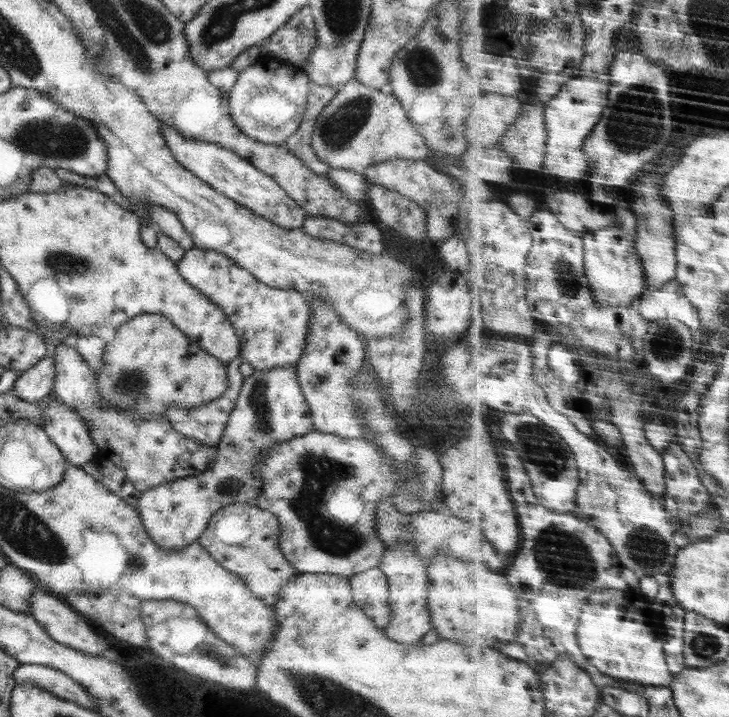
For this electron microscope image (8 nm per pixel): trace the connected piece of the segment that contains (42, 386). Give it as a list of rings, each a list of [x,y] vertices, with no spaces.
[[[46,356],[32,368],[18,374],[11,393],[29,403],[36,403],[42,398],[52,395],[54,388],[54,358]]]

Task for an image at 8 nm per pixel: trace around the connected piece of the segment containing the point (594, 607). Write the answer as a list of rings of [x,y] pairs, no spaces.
[[[610,587],[594,591],[594,598],[586,602],[582,611],[577,634],[578,642],[582,642],[584,655],[604,674],[632,682],[642,682],[644,685],[673,685],[675,677],[669,668],[661,626],[651,611],[642,605],[639,591],[630,587]]]

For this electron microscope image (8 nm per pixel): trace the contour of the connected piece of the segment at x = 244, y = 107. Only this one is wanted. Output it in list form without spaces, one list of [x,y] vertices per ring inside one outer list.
[[[262,58],[240,71],[228,93],[228,110],[242,134],[257,142],[270,145],[284,144],[300,126],[309,78],[301,68],[273,58]]]

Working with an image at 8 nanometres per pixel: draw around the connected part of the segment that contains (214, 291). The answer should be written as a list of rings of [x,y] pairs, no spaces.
[[[196,247],[186,250],[186,252],[184,252],[184,256],[182,256],[182,260],[178,260],[178,262],[176,262],[176,269],[178,269],[178,273],[186,280],[186,282],[188,282],[194,289],[209,297],[210,301],[214,302],[214,304],[218,305],[220,309],[226,313],[228,321],[230,321],[232,326],[236,329],[236,334],[242,344],[240,346],[242,357],[244,357],[246,362],[249,365],[252,365],[256,371],[270,370],[270,368],[278,368],[278,366],[282,366],[282,368],[288,368],[288,366],[294,368],[295,365],[298,364],[298,358],[300,358],[300,356],[304,354],[304,350],[306,350],[308,322],[310,322],[310,318],[312,318],[312,309],[310,309],[310,303],[308,303],[310,298],[309,295],[294,290],[273,288],[272,286],[263,284],[262,282],[259,282],[249,270],[242,268],[240,265],[236,265],[232,259],[215,250],[199,249]]]

